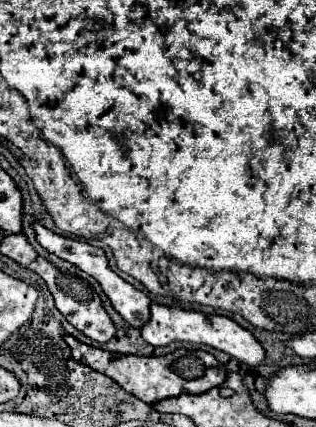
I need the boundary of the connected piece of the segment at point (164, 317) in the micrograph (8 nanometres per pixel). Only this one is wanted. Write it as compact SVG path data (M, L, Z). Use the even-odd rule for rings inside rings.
M150 304L150 320L146 322L146 326L140 328L142 338L152 344L152 346L166 346L170 342L176 340L186 340L186 342L198 342L198 344L206 344L212 346L216 350L222 350L234 358L238 358L240 362L246 362L250 366L258 366L264 360L264 348L260 346L260 342L252 336L250 330L242 328L240 324L236 324L234 320L230 320L228 316L208 316L196 310L182 310L182 308L170 308L164 304Z

